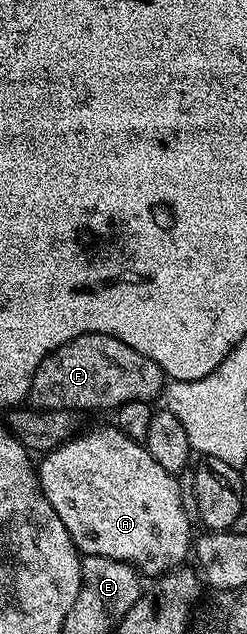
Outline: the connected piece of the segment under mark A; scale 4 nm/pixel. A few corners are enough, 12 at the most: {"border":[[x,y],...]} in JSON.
{"border":[[108,425],[37,463],[83,555],[143,573],[193,547],[176,476]]}

